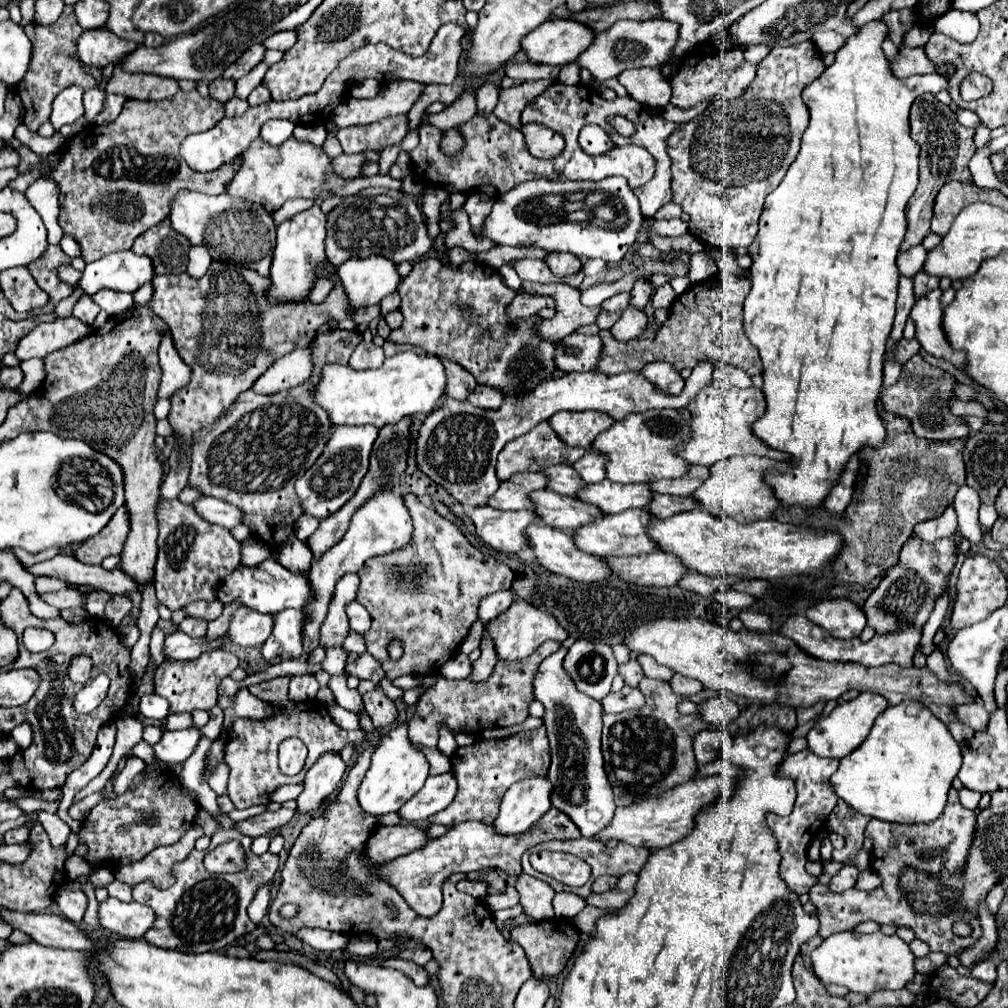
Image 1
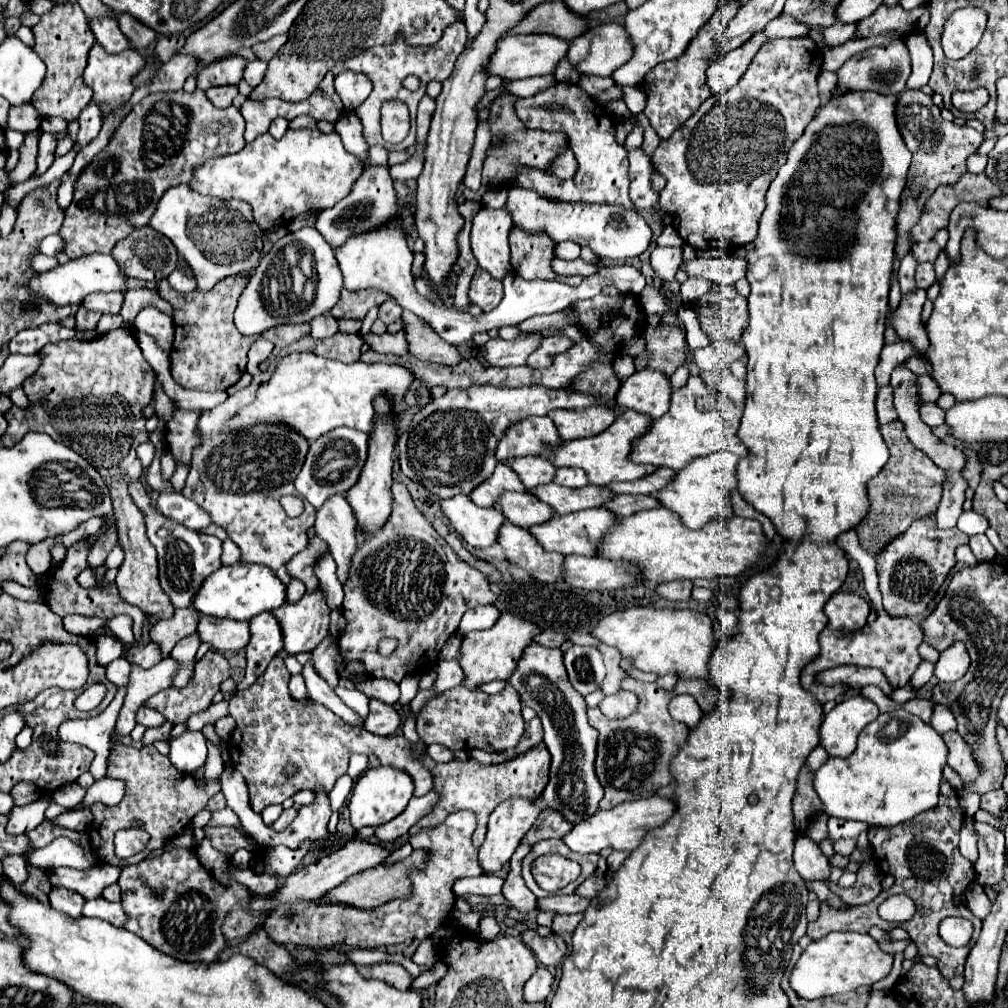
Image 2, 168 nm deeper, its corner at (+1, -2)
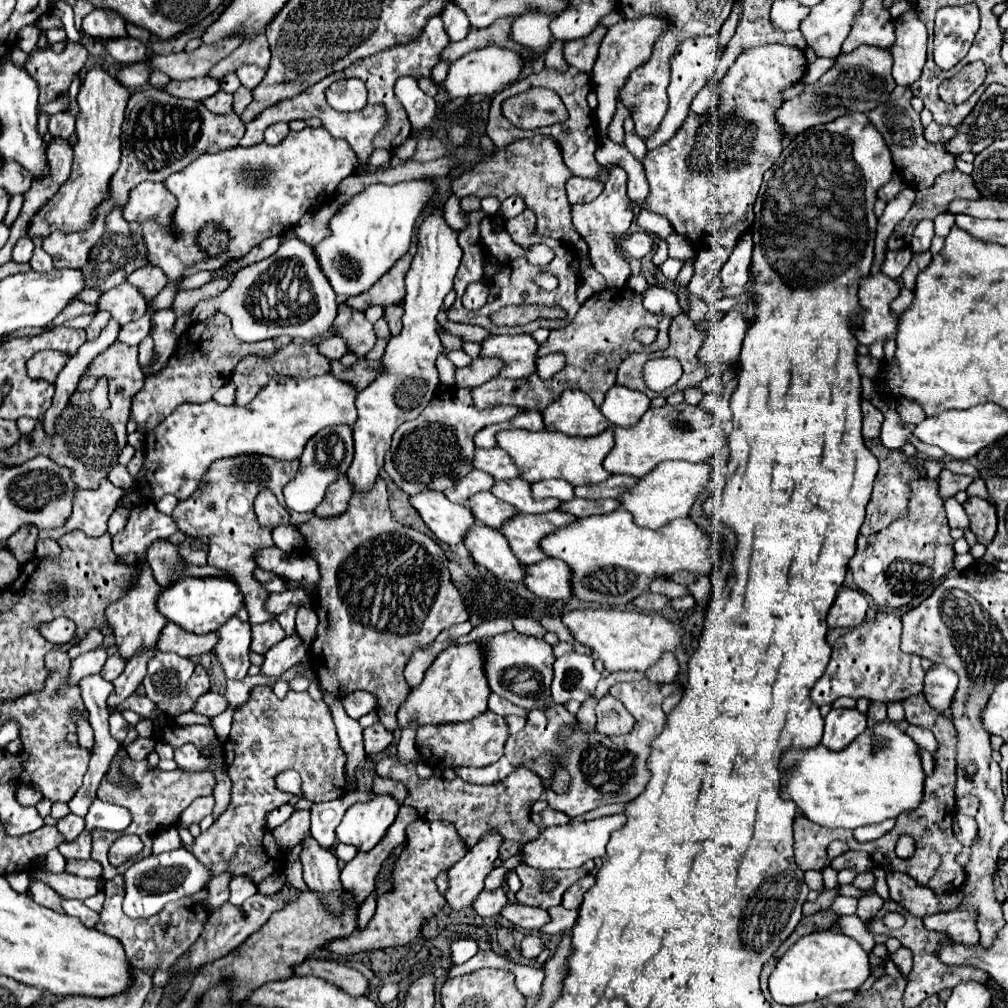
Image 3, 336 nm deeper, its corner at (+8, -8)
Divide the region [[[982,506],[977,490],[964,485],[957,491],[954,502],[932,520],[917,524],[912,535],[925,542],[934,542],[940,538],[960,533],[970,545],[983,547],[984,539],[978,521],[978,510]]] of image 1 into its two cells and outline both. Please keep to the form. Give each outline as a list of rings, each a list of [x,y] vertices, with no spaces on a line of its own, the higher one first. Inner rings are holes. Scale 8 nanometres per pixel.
[[[964,485],[957,491],[952,503],[958,517],[958,533],[970,543],[977,547],[983,547],[984,539],[981,525],[978,521],[978,510],[982,506],[977,490],[971,486]]]
[[[949,504],[940,516],[917,524],[912,535],[917,535],[925,542],[934,542],[940,538],[953,536],[955,533],[958,533],[958,517],[953,504]]]

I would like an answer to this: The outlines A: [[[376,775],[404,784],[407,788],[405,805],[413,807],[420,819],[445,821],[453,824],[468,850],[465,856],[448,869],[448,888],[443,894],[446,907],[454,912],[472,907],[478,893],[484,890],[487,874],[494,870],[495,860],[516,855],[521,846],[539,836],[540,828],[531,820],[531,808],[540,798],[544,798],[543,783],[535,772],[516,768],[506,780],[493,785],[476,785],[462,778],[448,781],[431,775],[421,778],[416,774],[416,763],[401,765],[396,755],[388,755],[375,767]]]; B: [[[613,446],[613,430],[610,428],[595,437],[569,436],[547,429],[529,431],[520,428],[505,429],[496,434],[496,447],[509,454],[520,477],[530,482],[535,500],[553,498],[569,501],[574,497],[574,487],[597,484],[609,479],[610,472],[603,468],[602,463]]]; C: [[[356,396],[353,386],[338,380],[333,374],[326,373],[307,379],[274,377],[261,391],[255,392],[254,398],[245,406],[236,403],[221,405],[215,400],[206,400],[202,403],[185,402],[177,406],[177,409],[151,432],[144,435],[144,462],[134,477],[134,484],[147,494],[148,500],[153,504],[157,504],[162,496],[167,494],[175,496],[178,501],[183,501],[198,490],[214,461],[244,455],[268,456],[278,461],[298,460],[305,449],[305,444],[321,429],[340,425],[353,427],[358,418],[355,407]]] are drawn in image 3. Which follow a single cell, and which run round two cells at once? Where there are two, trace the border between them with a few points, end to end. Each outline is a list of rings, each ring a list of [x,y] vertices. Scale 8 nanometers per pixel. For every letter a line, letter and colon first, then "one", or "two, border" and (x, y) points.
A: two, border (468, 848), (474, 845), (486, 833), (495, 830), (502, 839), (499, 846), (500, 856)
B: two, border (530, 484), (541, 479), (559, 478), (564, 479), (573, 487)
C: one

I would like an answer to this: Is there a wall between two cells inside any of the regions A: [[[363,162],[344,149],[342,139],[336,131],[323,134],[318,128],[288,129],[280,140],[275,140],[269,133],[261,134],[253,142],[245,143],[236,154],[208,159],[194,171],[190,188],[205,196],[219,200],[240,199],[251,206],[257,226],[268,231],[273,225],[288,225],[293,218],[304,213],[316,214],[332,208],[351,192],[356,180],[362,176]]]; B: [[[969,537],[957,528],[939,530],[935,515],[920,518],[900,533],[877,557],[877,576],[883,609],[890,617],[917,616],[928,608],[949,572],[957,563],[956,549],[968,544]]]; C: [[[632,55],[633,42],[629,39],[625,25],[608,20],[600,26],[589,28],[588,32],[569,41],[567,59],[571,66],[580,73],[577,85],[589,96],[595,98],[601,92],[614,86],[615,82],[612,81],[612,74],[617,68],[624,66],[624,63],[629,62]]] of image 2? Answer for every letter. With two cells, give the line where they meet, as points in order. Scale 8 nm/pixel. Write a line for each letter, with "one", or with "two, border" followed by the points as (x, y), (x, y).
A: one
B: one
C: two, border (580, 75), (589, 74), (610, 77)

